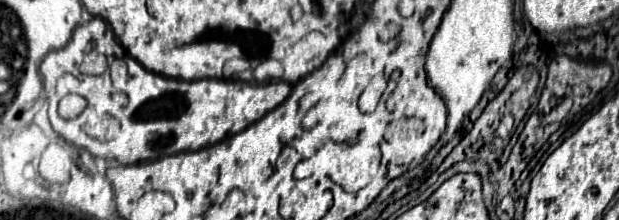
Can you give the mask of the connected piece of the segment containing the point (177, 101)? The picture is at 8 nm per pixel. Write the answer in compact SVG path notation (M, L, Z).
M85 33L85 41L81 41L81 47L77 49L73 47L71 39L69 45L57 51L49 51L41 61L39 71L43 75L45 93L49 97L49 121L65 141L87 149L93 157L115 159L121 165L151 163L187 149L199 151L203 147L215 145L221 139L235 135L247 129L251 123L259 121L265 113L281 105L291 91L291 85L283 81L251 85L221 79L169 79L147 71L141 63L129 57L125 79L115 83L107 65L107 69L99 75L101 85L95 89L91 87L91 97L87 99L85 111L75 119L61 119L57 115L55 83L63 73L73 73L73 59L89 59L93 51L97 53L91 39L93 35Z

